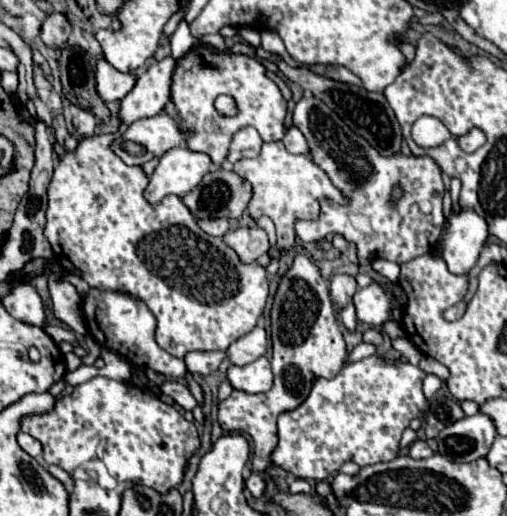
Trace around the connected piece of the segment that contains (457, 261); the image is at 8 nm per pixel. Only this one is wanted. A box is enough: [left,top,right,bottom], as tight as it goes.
[443,209,489,275]

